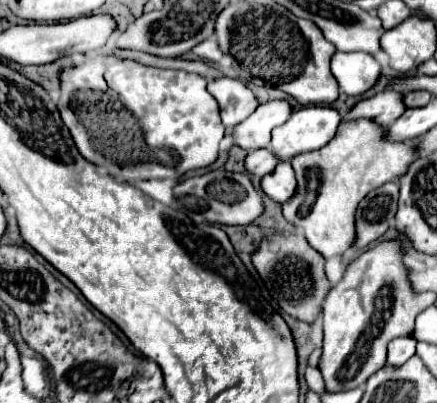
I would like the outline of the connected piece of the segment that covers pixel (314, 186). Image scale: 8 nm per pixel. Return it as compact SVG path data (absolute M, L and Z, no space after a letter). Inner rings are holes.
M369 119L347 121L339 125L331 143L319 151L309 151L291 159L297 175L297 191L283 203L283 215L291 225L305 231L309 245L323 257L341 255L351 249L355 241L355 207L359 201L375 187L403 175L413 159L419 157L411 143L383 141L383 133L385 129Z

